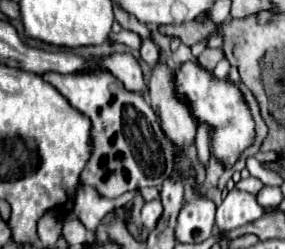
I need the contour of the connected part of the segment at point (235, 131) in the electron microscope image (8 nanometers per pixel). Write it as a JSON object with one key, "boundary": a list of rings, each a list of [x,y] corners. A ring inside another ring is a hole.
{"boundary":[[[186,62],[182,68],[176,70],[176,92],[180,100],[186,100],[192,106],[198,122],[208,122],[214,128],[214,156],[226,166],[232,166],[242,150],[254,140],[254,120],[238,88],[228,78],[218,80],[210,76],[210,72],[202,70],[198,64]]]}

